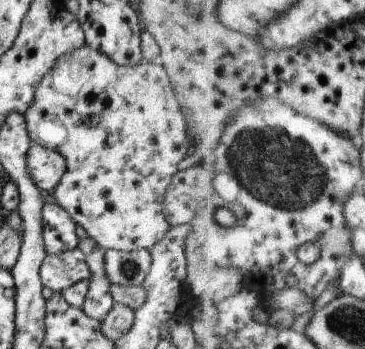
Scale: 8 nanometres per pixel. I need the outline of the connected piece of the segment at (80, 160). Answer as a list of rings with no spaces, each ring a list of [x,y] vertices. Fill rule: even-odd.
[[[85,44],[62,54],[56,64],[50,68],[42,82],[34,92],[34,98],[24,112],[27,130],[32,144],[40,145],[60,153],[66,161],[66,172],[60,182],[48,195],[52,202],[58,204],[62,210],[68,212],[73,221],[86,230],[88,237],[93,238],[100,248],[130,252],[133,250],[149,250],[168,234],[170,224],[163,211],[163,202],[173,176],[179,171],[180,161],[191,151],[197,150],[201,138],[195,133],[195,128],[188,114],[182,114],[180,105],[174,96],[172,84],[168,80],[166,70],[159,62],[138,64],[138,66],[122,66],[112,62],[108,56]]]

